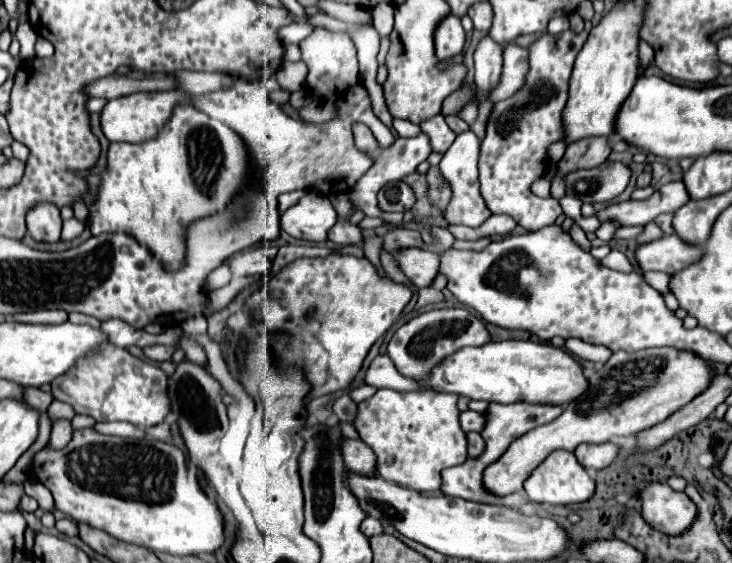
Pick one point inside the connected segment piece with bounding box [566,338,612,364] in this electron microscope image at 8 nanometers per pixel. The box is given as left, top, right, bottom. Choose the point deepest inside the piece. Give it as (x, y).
(580, 349)

